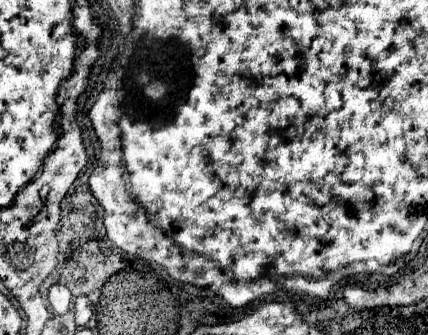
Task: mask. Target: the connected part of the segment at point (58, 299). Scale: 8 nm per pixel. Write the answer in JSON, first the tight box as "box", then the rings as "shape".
{"box":[50,284,72,314],"shape":[[[54,284],[50,288],[50,304],[56,314],[66,314],[70,310],[70,298],[72,298],[72,294],[66,286]]]}

